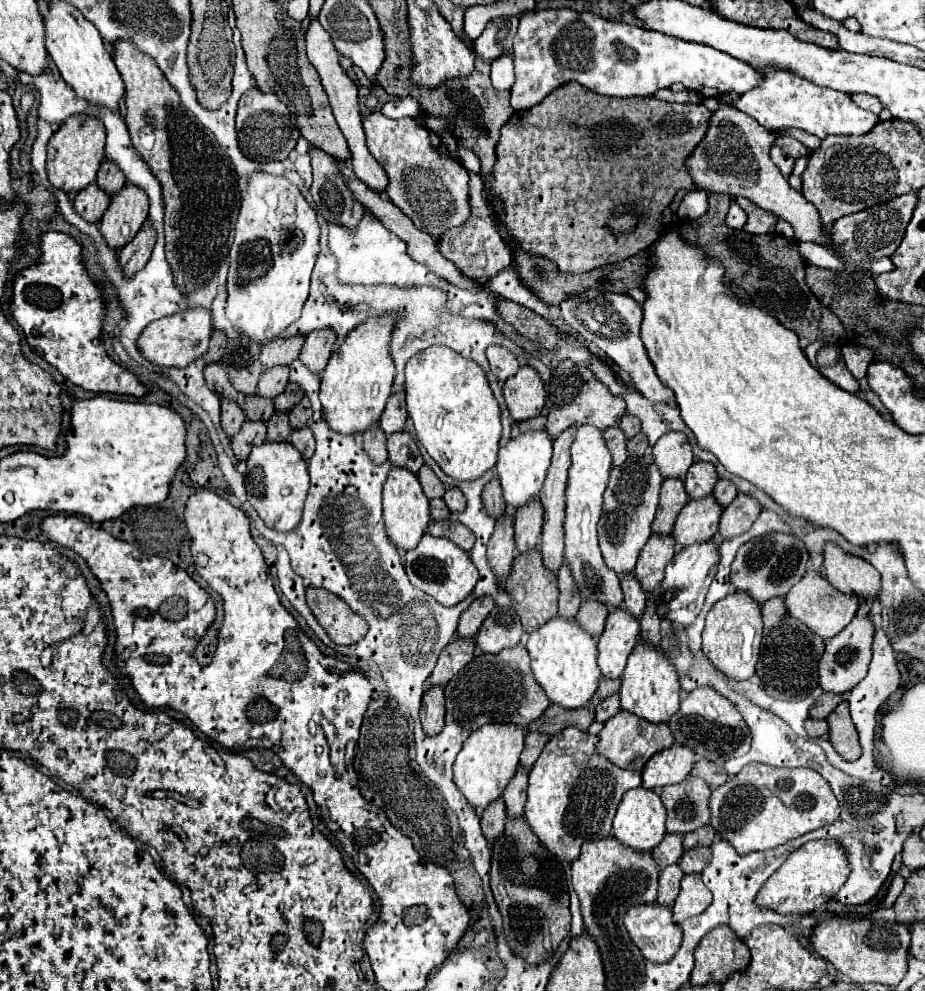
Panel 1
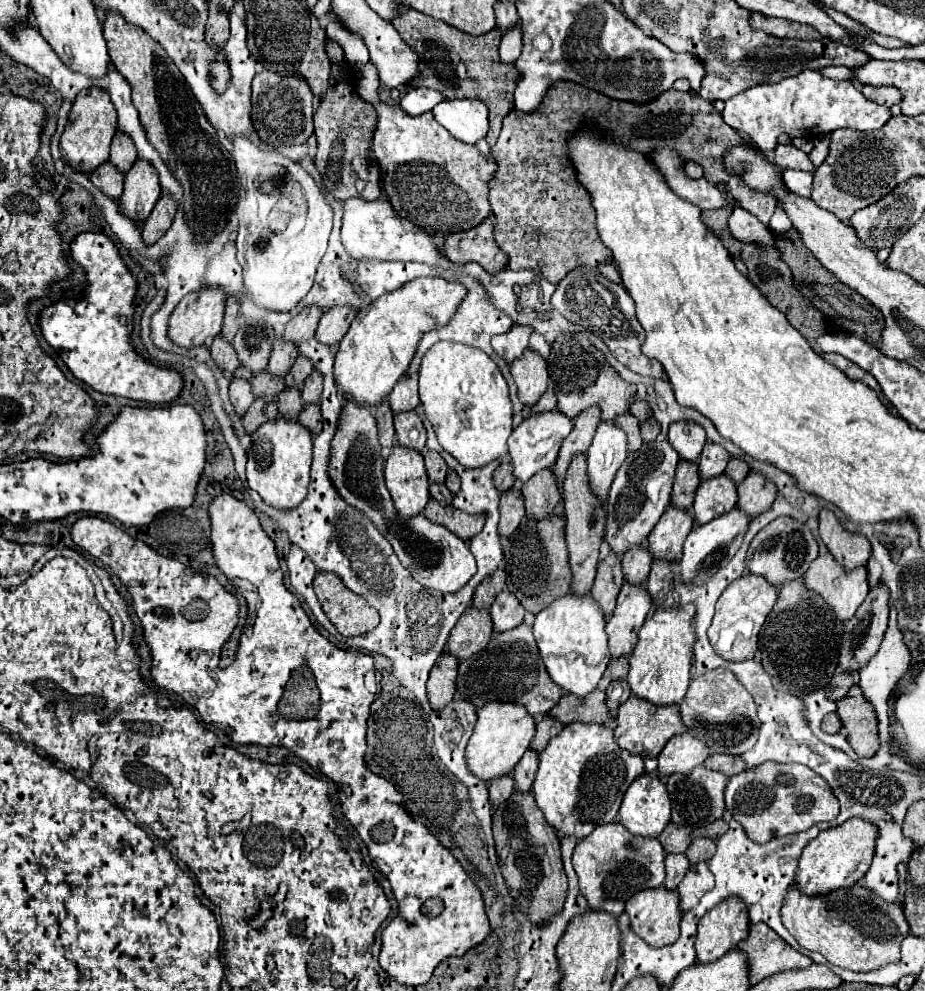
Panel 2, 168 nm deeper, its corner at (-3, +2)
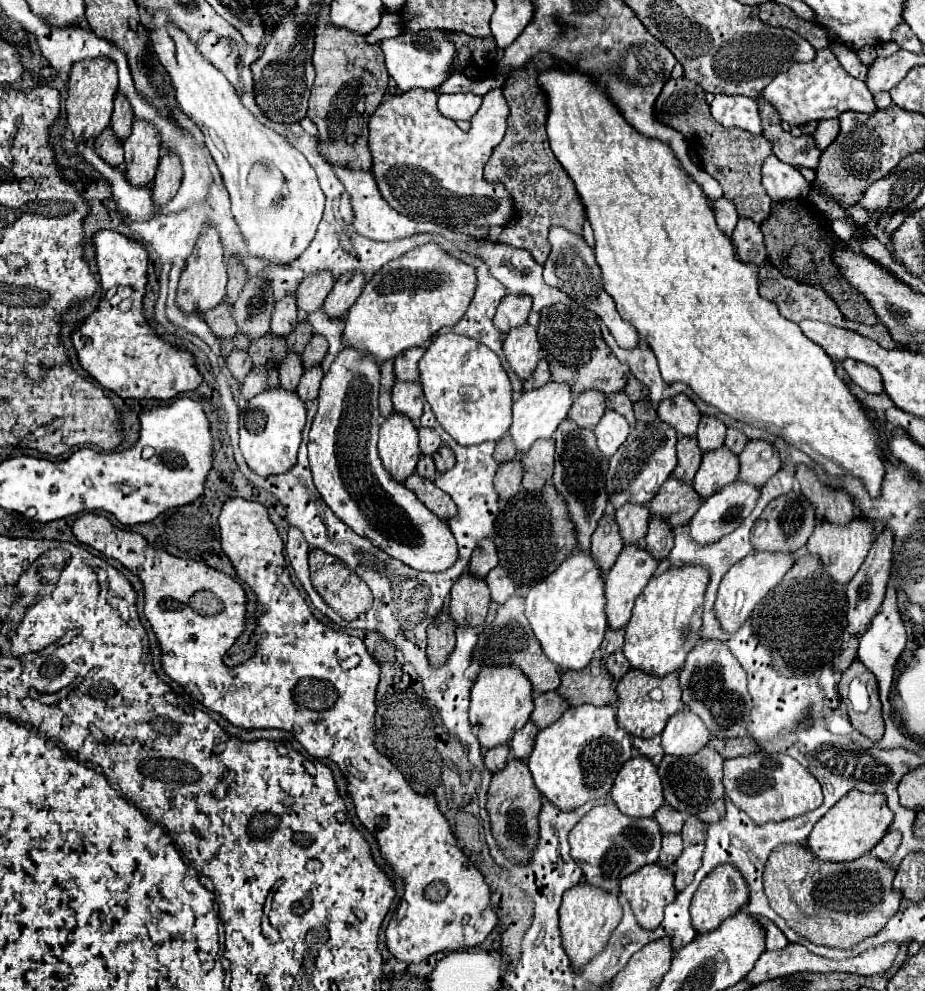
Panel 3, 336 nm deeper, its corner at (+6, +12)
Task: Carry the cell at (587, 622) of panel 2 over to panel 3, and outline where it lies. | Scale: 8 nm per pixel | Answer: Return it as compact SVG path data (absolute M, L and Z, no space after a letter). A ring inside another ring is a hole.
M574 551L546 581L536 583L526 595L526 619L542 645L544 655L564 671L580 671L590 665L594 651L604 641L604 579L586 551Z

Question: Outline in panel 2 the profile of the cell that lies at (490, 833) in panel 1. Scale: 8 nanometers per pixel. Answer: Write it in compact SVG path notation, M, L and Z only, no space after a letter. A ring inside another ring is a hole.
M511 775L493 779L493 781L489 783L489 799L491 799L491 803L493 803L495 807L499 807L501 803L505 803L513 791L515 791L515 781L513 781Z

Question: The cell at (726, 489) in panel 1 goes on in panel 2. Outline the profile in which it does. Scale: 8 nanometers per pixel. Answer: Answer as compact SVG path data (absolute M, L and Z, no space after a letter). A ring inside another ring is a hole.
M731 457L731 461L729 461L729 465L727 465L727 471L725 471L729 477L733 477L733 481L743 481L745 477L747 477L747 473L749 473L749 465L743 461L743 459L739 459L739 457Z

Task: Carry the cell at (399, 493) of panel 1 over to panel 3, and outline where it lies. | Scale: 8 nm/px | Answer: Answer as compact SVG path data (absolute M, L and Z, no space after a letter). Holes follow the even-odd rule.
M392 413L380 427L378 453L390 477L404 483L416 471L420 459L418 429L414 423L400 413Z

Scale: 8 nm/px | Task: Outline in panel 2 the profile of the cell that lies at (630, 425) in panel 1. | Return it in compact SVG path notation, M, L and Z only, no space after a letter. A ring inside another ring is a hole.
M635 401L635 403L631 405L629 413L631 413L631 415L635 415L639 421L645 421L645 419L649 419L649 417L651 417L651 407L649 407L649 403L647 403L647 401Z

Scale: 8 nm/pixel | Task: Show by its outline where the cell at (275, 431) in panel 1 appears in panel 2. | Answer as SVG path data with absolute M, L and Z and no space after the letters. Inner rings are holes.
M285 389L279 397L279 417L285 417L285 419L297 419L297 415L301 413L303 409L303 399L301 399L301 391L299 389Z

